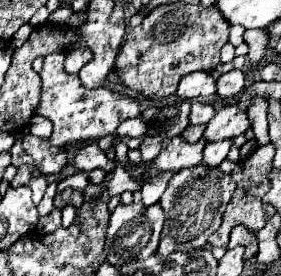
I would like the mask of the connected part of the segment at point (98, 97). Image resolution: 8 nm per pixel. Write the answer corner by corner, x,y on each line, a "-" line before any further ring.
63,51
45,57
43,71
41,71
43,91
35,111
53,123
53,135
49,137
51,145
73,145
77,141
95,141
115,131
125,119
141,115
139,103
135,99
123,97
105,87
99,89
83,87
77,75
67,75
63,71
63,59
65,59

